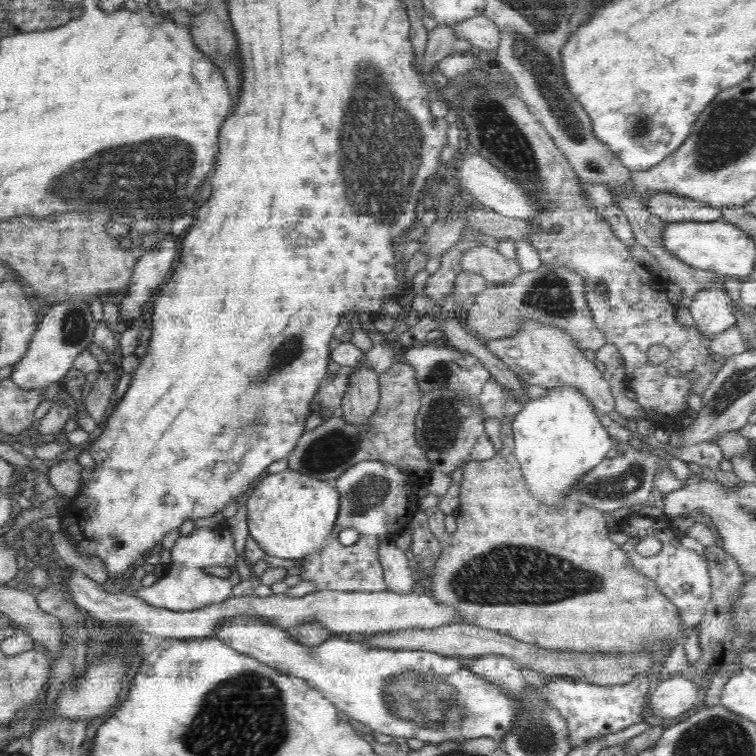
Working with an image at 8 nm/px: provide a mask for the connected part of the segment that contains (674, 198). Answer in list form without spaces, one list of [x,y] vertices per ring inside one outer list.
[[[654,194],[648,207],[652,214],[671,225],[674,222],[722,221],[722,208],[679,197],[678,194]]]

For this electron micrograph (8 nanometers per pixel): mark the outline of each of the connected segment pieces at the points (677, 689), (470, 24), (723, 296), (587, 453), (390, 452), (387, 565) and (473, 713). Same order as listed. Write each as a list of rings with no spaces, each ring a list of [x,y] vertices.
[[[682,672],[670,675],[668,680],[655,683],[649,696],[649,711],[654,718],[674,718],[676,715],[682,714],[683,711],[688,711],[694,706],[697,695],[700,693],[698,685],[694,681],[682,676]]]
[[[483,14],[469,18],[468,21],[457,22],[451,28],[458,38],[467,40],[478,49],[495,50],[501,41],[501,29]]]
[[[725,289],[702,290],[689,306],[694,325],[708,341],[736,322],[735,308]]]
[[[572,388],[547,389],[545,396],[528,399],[522,410],[509,421],[508,430],[514,438],[516,460],[522,467],[522,478],[530,496],[554,509],[561,507],[561,501],[569,498],[569,490],[612,454],[619,444],[619,439],[613,440],[598,419],[594,405],[590,405],[578,389]]]
[[[395,362],[378,376],[379,403],[370,422],[352,425],[341,418],[328,417],[321,425],[305,431],[287,458],[289,468],[318,479],[333,481],[343,472],[364,460],[379,460],[398,467],[412,480],[416,489],[426,487],[433,469],[424,450],[416,443],[415,418],[423,392],[415,381],[415,370],[408,363]]]
[[[394,540],[378,542],[378,557],[383,568],[387,588],[396,594],[410,593],[412,590],[412,572],[409,569],[408,554],[399,549]]]
[[[236,614],[232,616],[232,618],[226,618],[223,622],[219,623],[218,628],[219,630],[215,632],[215,634],[217,634],[216,638],[220,638],[222,641],[226,642],[234,651],[240,652],[251,659],[258,660],[267,666],[277,669],[284,675],[303,679],[308,685],[320,692],[323,698],[332,702],[332,705],[336,706],[337,710],[345,712],[349,718],[353,718],[354,720],[358,720],[358,722],[363,722],[370,726],[374,732],[378,731],[385,735],[392,735],[393,737],[401,736],[407,739],[418,738],[418,740],[423,740],[425,743],[440,743],[452,740],[460,741],[486,736],[497,739],[501,743],[503,735],[507,734],[507,731],[514,726],[515,716],[519,714],[519,702],[515,702],[515,698],[508,698],[503,692],[500,692],[498,685],[494,685],[494,683],[480,678],[478,674],[468,670],[466,666],[462,666],[457,656],[446,657],[438,653],[424,650],[395,650],[368,647],[368,645],[362,642],[358,637],[347,637],[345,635],[333,635],[324,643],[320,643],[318,647],[308,647],[306,644],[298,643],[297,640],[292,639],[292,636],[288,635],[288,630],[282,629],[280,626],[272,626],[265,622],[265,618],[250,614]]]

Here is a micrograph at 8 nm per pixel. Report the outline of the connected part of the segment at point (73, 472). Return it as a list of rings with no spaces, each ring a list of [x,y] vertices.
[[[76,458],[62,460],[53,465],[44,465],[44,471],[52,486],[60,496],[74,497],[81,485],[81,472],[84,467]]]

